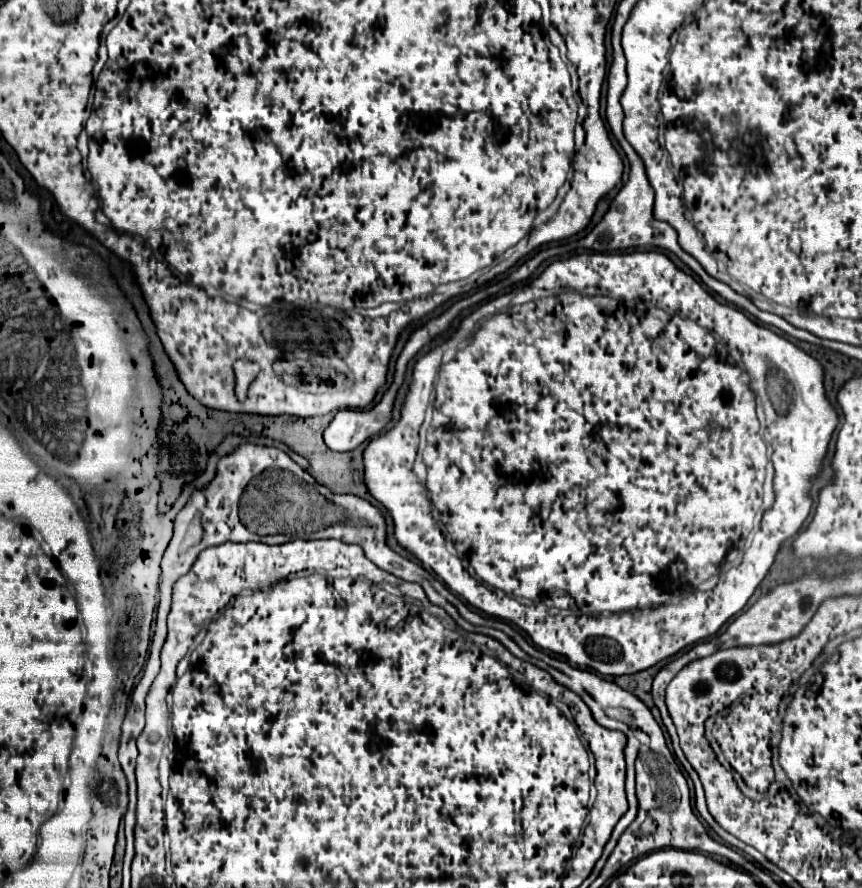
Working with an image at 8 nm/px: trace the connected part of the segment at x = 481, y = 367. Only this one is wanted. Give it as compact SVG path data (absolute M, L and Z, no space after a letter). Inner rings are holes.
M635 250L626 253L576 254L564 259L564 261L559 259L552 262L544 269L544 273L538 279L532 281L532 287L550 289L556 295L550 295L550 297L544 297L544 299L538 299L538 301L532 301L532 303L516 305L516 307L510 307L510 297L498 297L498 299L482 305L468 319L462 321L458 333L454 333L452 339L456 339L456 335L466 333L468 338L472 337L472 343L466 349L458 349L454 361L442 365L442 355L444 355L448 345L440 345L434 351L430 351L428 355L424 355L414 365L414 379L412 379L410 391L408 391L406 401L404 401L400 423L394 429L390 429L388 433L382 433L382 435L374 437L364 451L366 485L368 485L368 491L372 493L372 497L376 501L380 501L390 511L390 515L394 519L396 539L408 551L418 555L418 559L426 567L434 569L434 573L448 585L448 589L454 591L456 595L464 597L472 607L492 615L492 617L508 621L512 625L518 625L520 630L526 631L532 637L534 645L542 647L542 649L548 649L548 651L554 651L558 655L564 655L570 663L574 663L578 667L588 667L588 669L594 669L602 675L638 673L642 669L648 669L648 667L676 655L678 651L690 647L692 643L714 635L728 619L732 619L746 605L746 601L752 597L754 589L760 585L760 581L768 573L768 569L770 569L770 565L772 565L772 561L778 553L780 543L784 539L788 539L790 535L798 533L800 525L804 523L804 519L810 513L808 493L796 491L792 487L792 483L796 485L796 481L800 481L800 485L804 485L804 489L810 491L810 481L820 471L820 463L826 455L828 441L832 437L832 431L838 425L838 415L826 399L820 363L814 357L810 357L810 354L804 353L804 350L794 343L790 343L788 340L792 337L788 333L785 333L787 339L784 339L784 337L780 337L782 333L770 331L768 325L762 323L760 319L756 319L754 315L750 318L750 321L740 309L736 309L731 304L719 303L704 287L700 287L694 281L692 275L686 275L684 271L680 271L660 251ZM588 289L600 291L602 295L594 295L594 297L580 295ZM608 293L644 293L644 297L622 297L622 299L634 299L634 301L620 301L618 295L608 297ZM470 325L472 325L472 331L468 333L464 327L470 327ZM716 340L722 341L725 347ZM730 358L738 366L743 366L745 372L750 375L750 387L755 393L757 405L754 403L752 391L748 389L748 377L744 377L744 371L740 371L730 361ZM770 365L775 366L780 374L778 377L772 376L772 394L767 394L766 375ZM432 391L436 393L434 419L432 419L432 425L428 429L428 445L426 445L426 451L422 455L424 463L428 465L428 477L426 477L428 489L426 489L426 485L412 471L412 465L414 465L416 449L418 449L416 429L422 425L424 411L430 403ZM758 406L764 408L764 415L766 415L763 439L768 445L760 445L760 443L756 445L756 441L758 441L758 437L756 437L756 433L758 433L756 408ZM770 461L774 463L774 469L776 469L776 475L773 473L774 505L765 510L763 509L762 491L767 475L766 465ZM456 471L460 471L460 485L456 485L456 493L452 493L452 491L448 491L448 481L456 479ZM428 491L432 493L432 501L430 501ZM432 503L440 511L440 519L444 521L448 535L452 537L456 549L460 551L460 559L448 553L446 537L432 517ZM754 525L757 527L756 531L759 529L760 531L754 535L754 541L752 539L750 557L744 557L741 561L744 551L739 550L744 543L741 542L740 537L744 533L754 533ZM462 557L470 561L470 565L474 567L480 583L472 583L472 575L466 573L464 567L462 567ZM710 575L720 576L712 591L692 591L692 593L682 595L682 599L678 603L664 605L670 599L672 591L676 591L680 595L680 593L688 591L688 587L698 587Z

